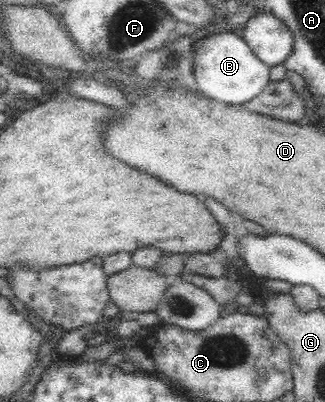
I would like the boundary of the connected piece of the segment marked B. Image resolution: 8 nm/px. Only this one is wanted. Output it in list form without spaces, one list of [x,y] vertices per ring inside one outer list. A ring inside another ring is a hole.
[[[213,31],[203,35],[200,42],[191,43],[193,61],[191,68],[199,86],[207,98],[231,106],[242,106],[253,100],[270,83],[267,66],[247,44],[244,38],[230,31]]]

